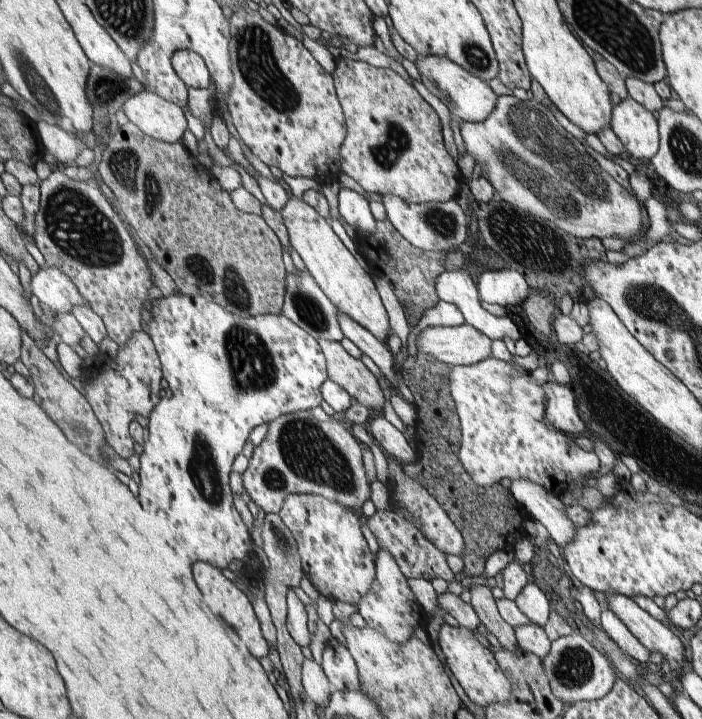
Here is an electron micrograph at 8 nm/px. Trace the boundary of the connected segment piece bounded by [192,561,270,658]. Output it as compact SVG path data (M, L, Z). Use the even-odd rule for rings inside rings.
M196 561L192 568L196 568L196 584L200 584L200 588L204 588L204 596L208 596L208 604L212 604L212 608L216 608L216 612L220 612L220 616L224 616L224 620L228 620L228 624L232 624L232 628L236 628L236 632L240 632L240 636L244 636L244 640L248 640L248 648L252 648L252 652L256 652L256 656L260 656L260 658L268 656L268 652L270 652L268 643L260 632L261 626L260 623L258 624L258 617L248 596L214 565Z

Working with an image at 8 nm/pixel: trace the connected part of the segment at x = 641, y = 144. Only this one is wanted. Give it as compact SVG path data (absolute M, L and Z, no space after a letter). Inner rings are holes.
M631 96L615 106L611 128L626 147L627 157L650 161L658 152L658 122L651 110Z

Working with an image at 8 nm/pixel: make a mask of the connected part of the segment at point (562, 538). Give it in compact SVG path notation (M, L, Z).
M526 479L512 481L510 488L515 500L535 520L548 529L560 548L568 546L577 535L577 525L568 516L567 508L557 496Z

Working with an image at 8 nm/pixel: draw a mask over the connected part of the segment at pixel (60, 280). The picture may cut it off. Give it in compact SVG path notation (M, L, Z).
M44 266L32 274L31 292L54 312L70 314L76 306L89 306L75 281L58 267Z

